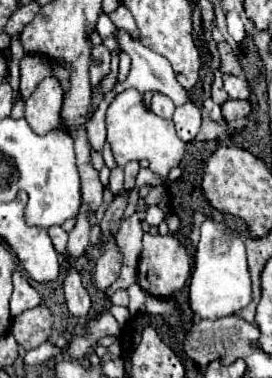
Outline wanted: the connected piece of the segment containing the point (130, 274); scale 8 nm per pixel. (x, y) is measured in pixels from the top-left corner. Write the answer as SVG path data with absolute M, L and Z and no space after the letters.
M122 266L118 280L112 284L112 288L108 288L108 292L106 292L106 294L112 294L114 290L120 290L120 288L128 288L128 286L130 286L130 284L134 284L134 282L136 282L136 268Z

